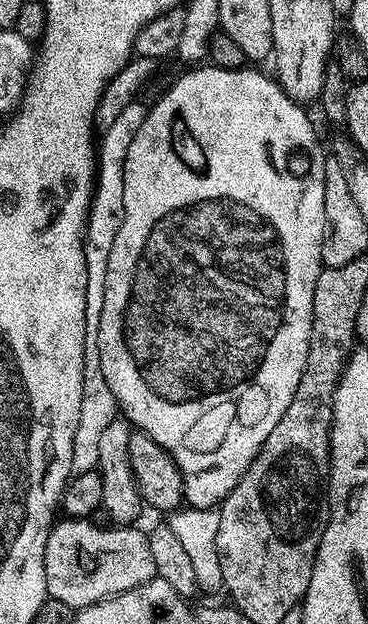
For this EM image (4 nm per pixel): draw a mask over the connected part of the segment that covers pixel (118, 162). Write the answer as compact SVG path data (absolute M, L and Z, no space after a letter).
M140 99L132 100L128 107L123 108L122 115L118 117L109 129L103 130L102 138L98 141L98 160L96 162L96 180L92 191L92 202L88 208L88 222L84 228L84 254L86 255L86 339L84 340L84 366L82 367L82 409L78 415L78 427L74 431L74 439L72 440L72 472L73 474L85 473L98 466L98 447L102 440L102 434L105 433L106 427L118 415L118 406L114 399L114 391L110 391L110 383L106 383L106 375L102 375L102 359L98 351L98 327L100 326L100 312L102 311L102 299L106 299L106 267L110 264L110 247L114 247L114 235L118 235L118 227L122 227L122 219L124 218L124 208L122 207L122 171L126 167L126 150L130 148L130 143L134 140L134 135L138 135L138 127L142 127L142 123L146 123L146 115L149 106L143 105Z

